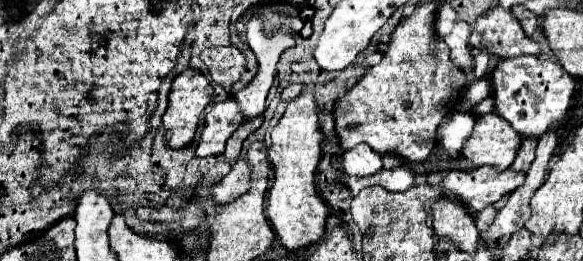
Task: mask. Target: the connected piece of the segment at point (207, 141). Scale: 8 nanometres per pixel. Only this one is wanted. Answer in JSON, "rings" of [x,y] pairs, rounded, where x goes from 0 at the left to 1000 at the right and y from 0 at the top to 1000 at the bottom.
{"rings":[[[398,368],[367,398],[353,437],[353,475],[336,567],[336,598],[377,598],[384,582],[388,536],[415,467],[415,429],[408,429],[408,391]]]}

